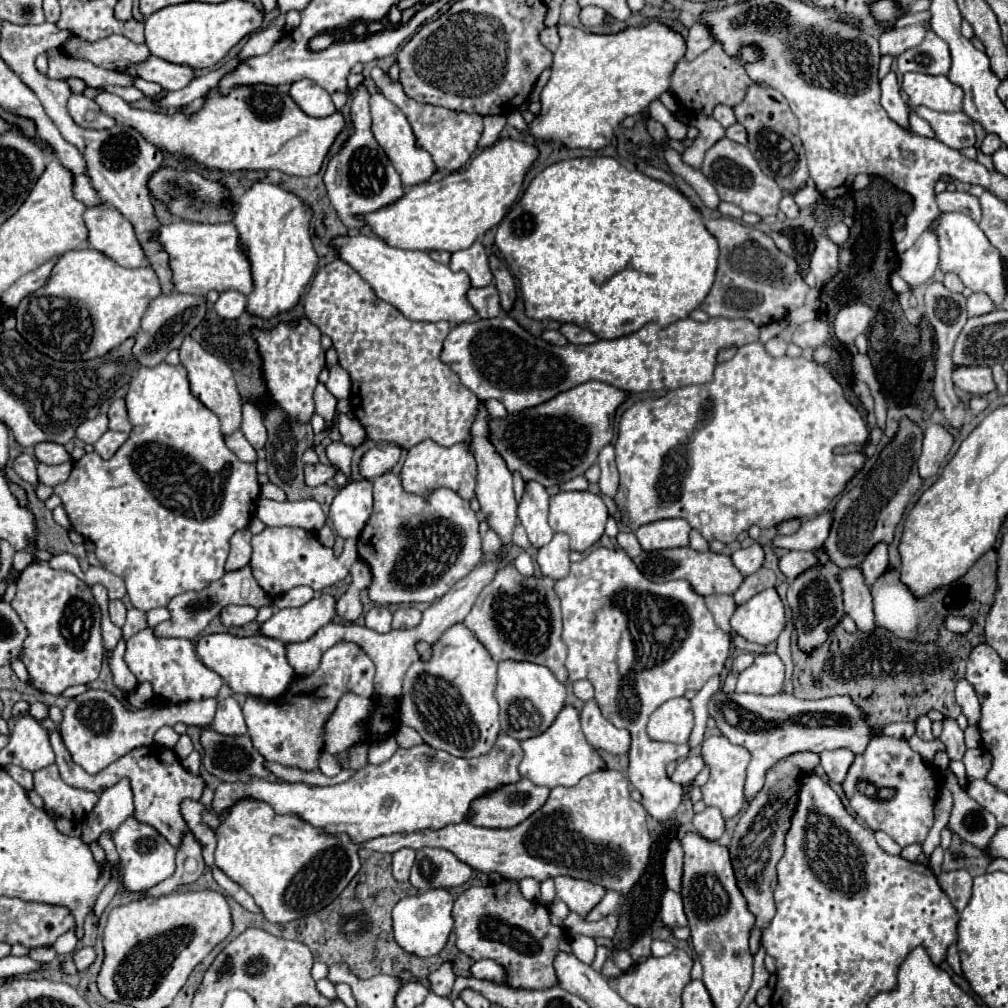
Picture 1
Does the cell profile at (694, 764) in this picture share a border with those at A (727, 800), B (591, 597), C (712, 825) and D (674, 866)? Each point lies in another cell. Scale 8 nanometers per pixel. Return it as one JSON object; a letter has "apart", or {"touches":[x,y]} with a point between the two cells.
{"A":{"touches":[702,758]},"B":{"touches":[676,782]},"C":"apart","D":"apart"}

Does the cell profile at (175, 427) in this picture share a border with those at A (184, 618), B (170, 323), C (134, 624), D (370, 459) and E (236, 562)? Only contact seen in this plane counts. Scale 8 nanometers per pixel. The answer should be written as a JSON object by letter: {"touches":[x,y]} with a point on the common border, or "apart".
{"A":{"touches":[195,590]},"B":{"touches":[152,366]},"C":{"touches":[137,608]},"D":"apart","E":{"touches":[229,545]}}

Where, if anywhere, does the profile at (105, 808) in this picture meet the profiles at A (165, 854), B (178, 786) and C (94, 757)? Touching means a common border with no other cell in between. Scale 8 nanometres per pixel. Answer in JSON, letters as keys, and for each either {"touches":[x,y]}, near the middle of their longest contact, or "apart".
{"A":{"touches":[121,824]},"B":{"touches":[129,786]},"C":"apart"}

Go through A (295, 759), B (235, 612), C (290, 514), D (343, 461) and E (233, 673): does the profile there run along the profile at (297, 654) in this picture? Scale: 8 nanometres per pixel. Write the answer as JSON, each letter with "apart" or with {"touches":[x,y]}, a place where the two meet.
{"A":{"touches":[319,661]},"B":"apart","C":"apart","D":"apart","E":{"touches":[288,662]}}

